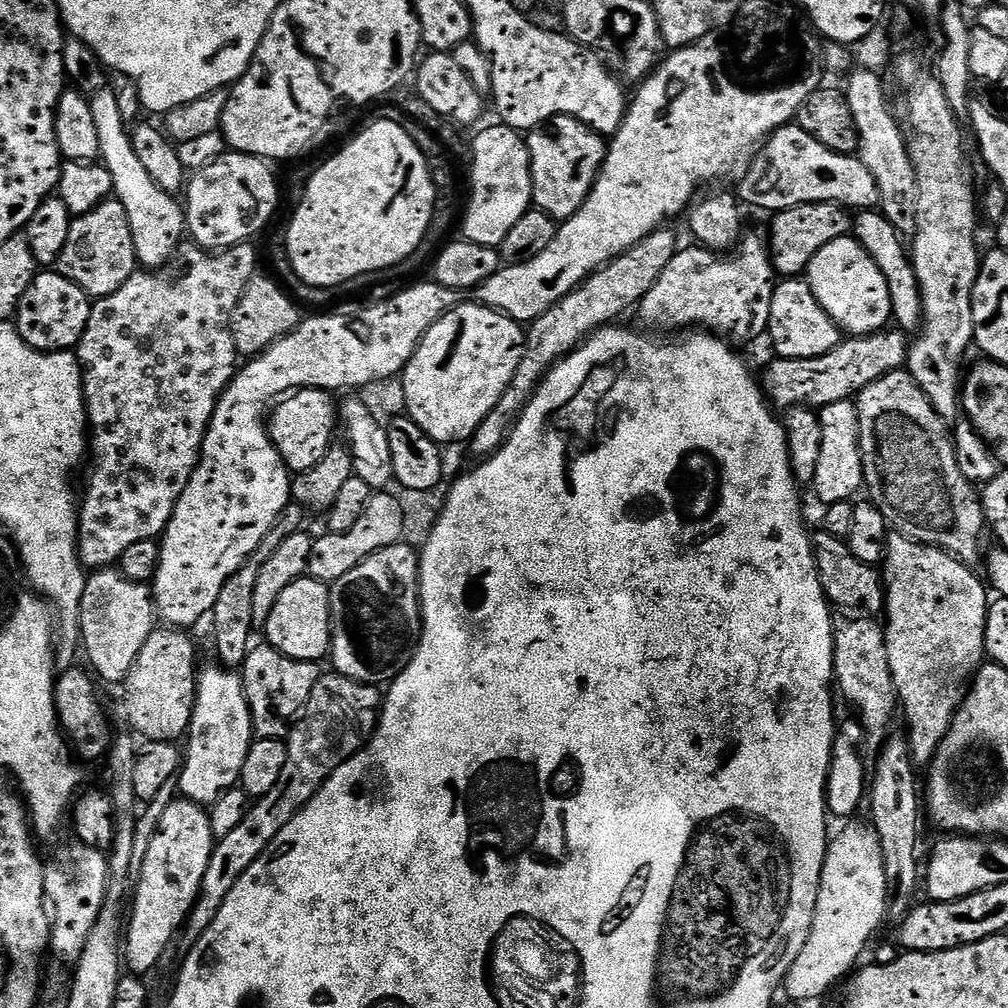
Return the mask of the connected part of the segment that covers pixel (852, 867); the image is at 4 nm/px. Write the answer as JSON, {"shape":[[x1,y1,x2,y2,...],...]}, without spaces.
{"shape":[[852,824,828,841,810,938,784,976,782,988,792,1000,822,999,861,963,864,947,886,921,890,901,882,846,876,829,864,824]]}

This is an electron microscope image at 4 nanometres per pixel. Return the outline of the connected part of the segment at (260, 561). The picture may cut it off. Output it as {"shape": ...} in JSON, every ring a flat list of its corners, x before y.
{"shape":[[290,502,278,514,274,526,270,526,269,532,262,537,262,542,258,542,258,550,242,562,242,566,230,578,226,578,226,586,218,593,218,602,214,602,210,613,212,620,212,640,216,643,216,656,221,665,233,670,239,669,243,665,244,659,248,656,250,645,253,643,252,631,254,631,254,589,258,583,258,573,262,571,262,566,266,566,266,558,282,546,282,541,290,538,290,534,301,531,304,525,304,513,306,508,297,502]]}

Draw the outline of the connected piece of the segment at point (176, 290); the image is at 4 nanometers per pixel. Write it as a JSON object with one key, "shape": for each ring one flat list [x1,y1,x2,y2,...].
{"shape":[[245,242,236,244,233,248,225,248,223,250,205,250,199,246,191,246,192,248,187,248,187,246,181,247,174,256,174,264,177,264,180,268,184,268,181,272,176,268,172,268,173,266,165,266,159,270,138,270,117,292,109,296,99,297,99,299,93,303,92,309,90,310,90,322,86,322,86,330,82,334,80,343,77,344,74,349,76,361,80,364,80,370,84,374,84,410,86,413,86,424,90,429,90,460,92,456,92,469,88,472,88,481,84,484,84,496,82,492,82,499,78,504,78,547,80,549,80,562,84,565,85,569,99,570,115,565,117,561,119,561,122,553,135,543,156,540,157,538,163,537,166,526,174,514,174,506,178,502,178,498,182,498,182,490,186,490,186,482,190,482,190,478,196,469,196,463,200,460,200,447,204,444,204,436,208,432,210,418,214,414,216,403,220,400,220,395,224,392,225,386,231,382,233,376,235,376,238,371,238,363,236,364,236,360,238,361,238,353,234,346,234,338,232,337,232,312,238,306,238,302,242,298,246,286,258,272,258,268,256,268,256,252,251,248,252,246,251,243]]}

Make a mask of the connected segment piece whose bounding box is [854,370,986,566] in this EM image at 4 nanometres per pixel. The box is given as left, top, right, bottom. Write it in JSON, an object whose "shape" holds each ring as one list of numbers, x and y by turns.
{"shape":[[901,370,878,378,878,382,870,382,870,386,866,386,861,390,860,395,855,397,854,403,858,410,858,434,860,435,860,453,862,454,862,466,864,467,864,483,866,492,872,495,869,496,871,503,882,510,882,514,887,518,889,525,899,535,908,536,912,540,917,540,920,544,933,544,934,547,941,548,943,552,957,556,963,564,976,566,979,560,981,563,980,543,984,540,984,532,986,533,984,508,980,505,977,489,964,477,962,470,958,470,958,458,954,454,954,446,952,445,952,432,945,420,934,410,930,398,926,398,926,394,922,394,922,390,915,384,907,371]]}

